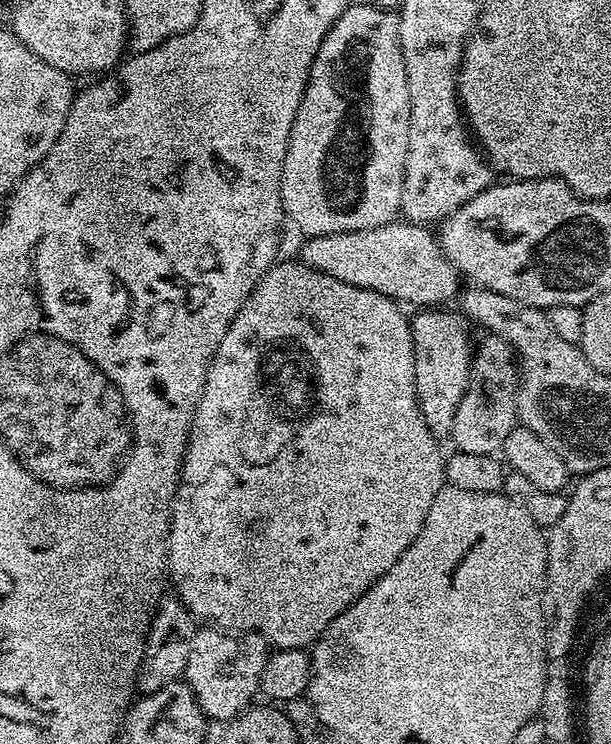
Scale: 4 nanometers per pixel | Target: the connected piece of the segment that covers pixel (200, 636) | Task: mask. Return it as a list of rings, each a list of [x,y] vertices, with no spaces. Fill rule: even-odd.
[[[204,626],[201,628],[204,628],[201,632],[199,629],[192,633],[190,658],[186,662],[183,679],[192,687],[194,698],[209,721],[224,720],[223,722],[231,722],[253,703],[252,695],[257,695],[260,687],[260,675],[264,669],[264,663],[267,662],[270,655],[270,648],[264,637],[259,634],[232,634],[236,636],[223,636],[216,629],[219,627]]]

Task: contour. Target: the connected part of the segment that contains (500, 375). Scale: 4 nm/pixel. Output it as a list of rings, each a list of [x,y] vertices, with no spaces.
[[[488,334],[484,340],[484,345],[477,347],[474,352],[474,371],[472,379],[468,382],[468,389],[464,391],[462,402],[458,402],[458,410],[454,414],[454,426],[450,437],[451,443],[456,443],[455,447],[466,454],[482,454],[491,456],[499,453],[504,447],[506,438],[512,428],[517,427],[516,415],[516,391],[518,385],[518,368],[514,362],[514,348],[506,339],[500,336]]]

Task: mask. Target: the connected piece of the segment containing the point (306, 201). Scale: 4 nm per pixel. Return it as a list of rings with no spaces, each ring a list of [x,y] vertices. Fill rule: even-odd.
[[[349,3],[344,11],[332,21],[332,29],[324,36],[320,43],[318,54],[312,63],[308,75],[308,85],[304,91],[302,102],[298,106],[298,114],[294,118],[294,126],[290,134],[290,142],[284,159],[282,170],[282,206],[284,215],[289,221],[296,223],[305,237],[342,234],[343,232],[374,230],[375,227],[386,226],[401,215],[400,199],[404,185],[404,167],[408,153],[408,135],[410,134],[410,90],[408,89],[408,75],[406,62],[402,58],[400,45],[400,17],[395,11],[387,8],[377,8],[375,3]]]

